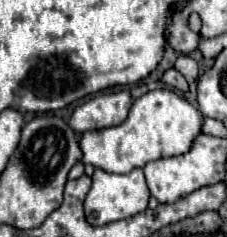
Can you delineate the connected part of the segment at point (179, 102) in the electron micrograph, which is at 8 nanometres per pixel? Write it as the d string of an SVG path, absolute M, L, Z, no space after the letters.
M170 90L146 92L132 102L128 118L122 124L80 134L80 162L92 164L94 168L102 168L112 174L126 174L134 168L142 168L150 160L188 152L194 136L198 136L198 132L202 130L202 120L204 116L196 106Z

